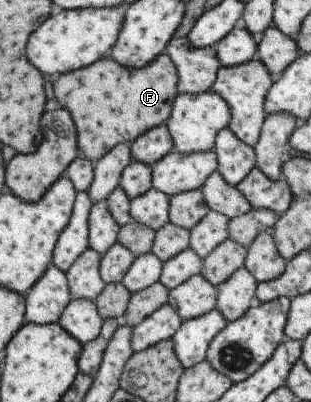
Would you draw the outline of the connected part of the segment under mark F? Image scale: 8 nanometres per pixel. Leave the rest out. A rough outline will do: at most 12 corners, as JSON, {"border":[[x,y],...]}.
{"border":[[165,53],[107,55],[60,75],[54,97],[95,163],[164,124],[177,94]]}

